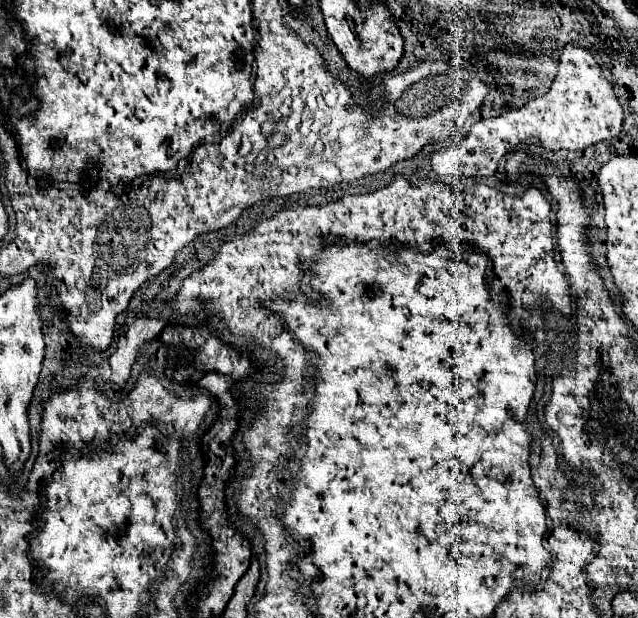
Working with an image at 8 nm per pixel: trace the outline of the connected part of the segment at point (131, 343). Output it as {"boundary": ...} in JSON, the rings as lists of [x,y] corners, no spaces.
{"boundary":[[[135,317],[135,321],[129,321],[123,325],[123,333],[117,339],[117,349],[109,357],[111,363],[111,385],[113,389],[121,389],[125,381],[129,379],[131,365],[135,363],[137,353],[141,351],[143,343],[149,339],[155,339],[167,323],[159,321],[155,317]]]}

